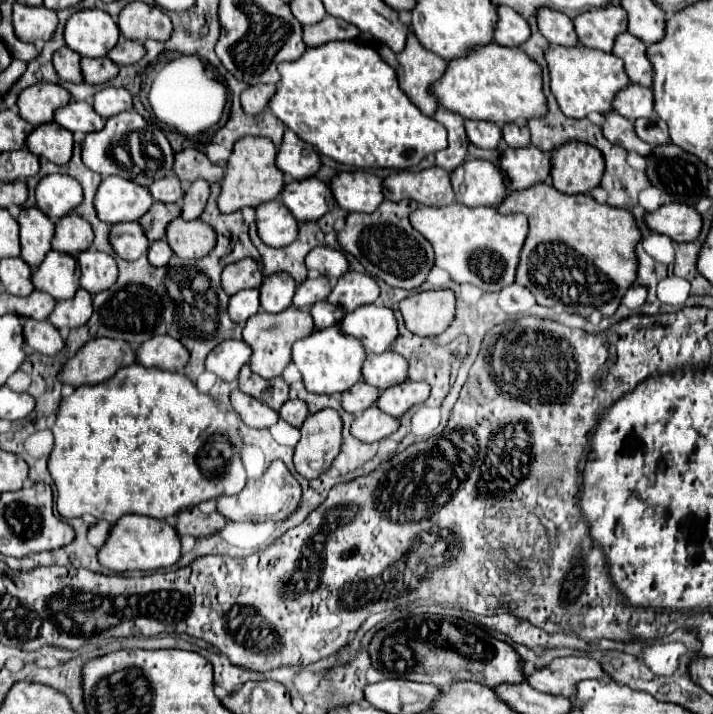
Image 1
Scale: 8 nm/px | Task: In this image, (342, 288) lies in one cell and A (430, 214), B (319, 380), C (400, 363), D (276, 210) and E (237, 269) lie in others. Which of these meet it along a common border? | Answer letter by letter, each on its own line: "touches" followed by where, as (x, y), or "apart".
A: apart
B: apart
C: apart
D: apart
E: apart

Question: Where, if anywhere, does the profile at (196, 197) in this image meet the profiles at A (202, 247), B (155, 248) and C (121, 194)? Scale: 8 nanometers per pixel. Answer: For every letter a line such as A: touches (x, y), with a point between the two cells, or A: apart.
A: touches (188, 220)
B: apart
C: apart

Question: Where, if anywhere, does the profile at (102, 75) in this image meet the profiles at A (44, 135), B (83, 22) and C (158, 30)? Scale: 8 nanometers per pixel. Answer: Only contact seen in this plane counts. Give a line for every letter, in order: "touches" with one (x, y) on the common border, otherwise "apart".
A: apart
B: touches (93, 57)
C: apart

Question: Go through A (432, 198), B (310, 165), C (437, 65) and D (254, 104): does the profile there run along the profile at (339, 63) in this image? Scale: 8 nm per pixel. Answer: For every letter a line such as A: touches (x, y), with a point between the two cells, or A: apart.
A: touches (403, 169)
B: touches (303, 139)
C: touches (397, 79)
D: touches (271, 95)

